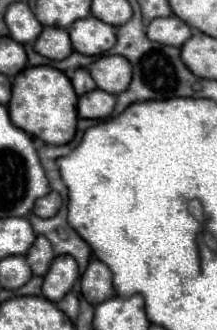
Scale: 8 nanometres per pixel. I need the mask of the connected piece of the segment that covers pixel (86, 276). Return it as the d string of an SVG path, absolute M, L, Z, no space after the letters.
M93 259L89 263L87 271L81 277L81 291L91 305L99 305L115 295L111 283L111 271L103 261Z

